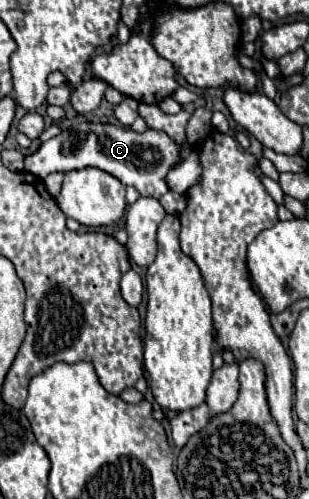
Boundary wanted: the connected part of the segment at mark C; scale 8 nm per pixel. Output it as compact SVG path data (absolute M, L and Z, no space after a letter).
M82 122L68 130L62 130L62 134L44 142L38 152L26 156L24 170L38 178L46 178L52 172L70 172L94 166L116 176L122 184L134 186L142 196L160 198L168 192L164 176L176 162L178 144L174 144L172 138L168 138L164 132L146 130L144 134L136 134L130 128L124 130L112 124Z

